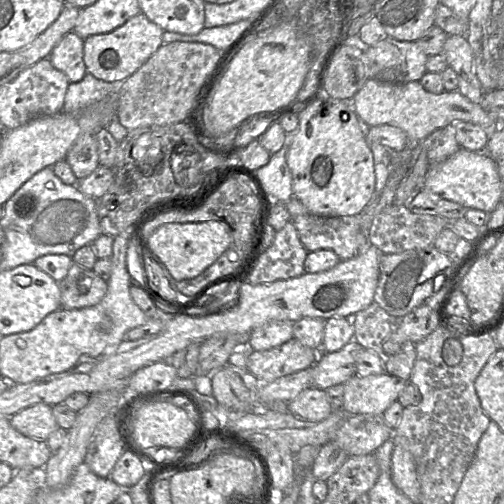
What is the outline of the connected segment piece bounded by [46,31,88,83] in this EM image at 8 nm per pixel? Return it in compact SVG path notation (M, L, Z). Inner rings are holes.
M74 31L66 34L48 58L53 67L63 72L69 82L77 83L88 73L84 63L84 41Z

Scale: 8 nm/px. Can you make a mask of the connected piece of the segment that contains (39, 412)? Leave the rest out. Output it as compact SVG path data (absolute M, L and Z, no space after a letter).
M44 403L27 407L11 416L10 423L24 436L46 441L59 428L52 407Z

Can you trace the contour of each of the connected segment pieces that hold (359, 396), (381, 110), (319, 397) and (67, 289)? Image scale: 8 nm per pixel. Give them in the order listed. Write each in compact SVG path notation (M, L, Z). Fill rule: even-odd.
M388 373L360 377L353 375L344 383L341 409L347 414L383 412L396 400L409 380Z
M370 78L354 95L353 102L359 119L370 127L389 124L405 131L410 139L410 146L407 148L411 150L435 130L455 120L479 125L489 135L500 129L494 116L486 112L480 104L470 101L459 90L433 94L425 90L419 81L397 84Z
M309 387L288 403L288 412L302 420L321 421L333 412L333 408L325 390Z
M73 263L67 275L58 282L61 292L61 308L83 309L97 305L107 292L107 282L92 269Z

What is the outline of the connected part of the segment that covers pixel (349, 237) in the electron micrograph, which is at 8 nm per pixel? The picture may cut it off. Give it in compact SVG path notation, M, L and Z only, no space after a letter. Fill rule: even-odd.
M302 214L292 217L298 236L308 252L319 249L334 251L341 260L348 260L358 255L357 234L361 231L358 215L355 216L319 216Z

